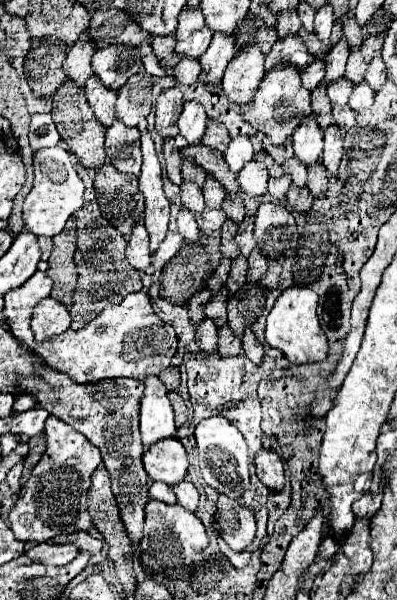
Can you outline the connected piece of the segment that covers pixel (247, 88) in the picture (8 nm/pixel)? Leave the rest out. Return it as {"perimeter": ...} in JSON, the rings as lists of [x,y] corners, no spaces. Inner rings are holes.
{"perimeter":[[[258,43],[240,47],[224,71],[222,77],[224,95],[236,105],[244,105],[250,101],[250,95],[254,95],[262,77],[264,77],[264,53],[260,51]]]}

